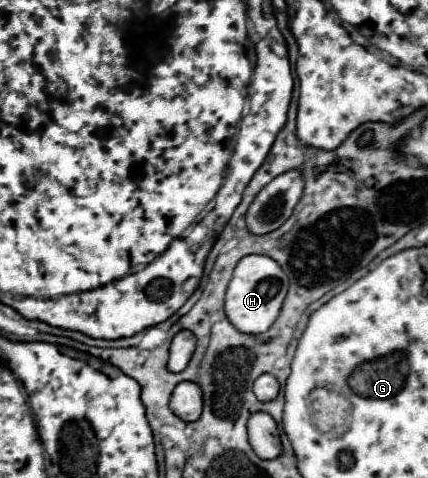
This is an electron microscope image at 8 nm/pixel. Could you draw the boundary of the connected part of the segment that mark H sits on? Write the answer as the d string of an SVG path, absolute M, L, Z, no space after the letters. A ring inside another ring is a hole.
M244 256L226 290L226 316L244 334L266 332L278 318L288 294L288 276L270 256Z

